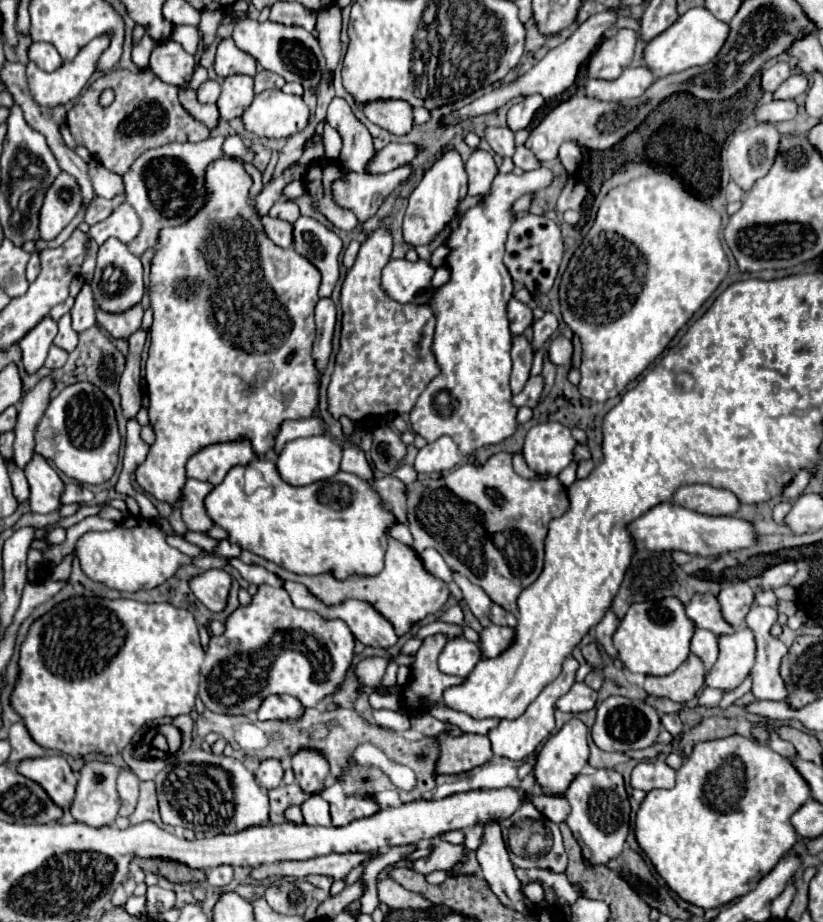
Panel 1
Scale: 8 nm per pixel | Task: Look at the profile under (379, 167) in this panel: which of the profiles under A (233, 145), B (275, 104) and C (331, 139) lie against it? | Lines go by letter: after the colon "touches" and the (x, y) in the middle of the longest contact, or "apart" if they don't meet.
A: apart
B: apart
C: apart

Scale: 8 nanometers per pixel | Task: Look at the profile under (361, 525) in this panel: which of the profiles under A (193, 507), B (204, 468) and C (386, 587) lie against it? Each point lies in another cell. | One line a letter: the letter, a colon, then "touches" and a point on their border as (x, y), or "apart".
A: touches (204, 507)
B: touches (232, 467)
C: touches (321, 572)

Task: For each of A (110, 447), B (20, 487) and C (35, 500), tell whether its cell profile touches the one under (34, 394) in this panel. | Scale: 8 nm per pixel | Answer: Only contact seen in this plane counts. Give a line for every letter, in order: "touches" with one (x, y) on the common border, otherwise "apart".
A: touches (38, 423)
B: touches (16, 465)
C: touches (29, 460)

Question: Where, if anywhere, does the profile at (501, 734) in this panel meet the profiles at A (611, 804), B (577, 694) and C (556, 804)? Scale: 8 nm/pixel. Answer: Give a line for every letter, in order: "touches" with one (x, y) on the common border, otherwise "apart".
A: apart
B: touches (563, 695)
C: apart

